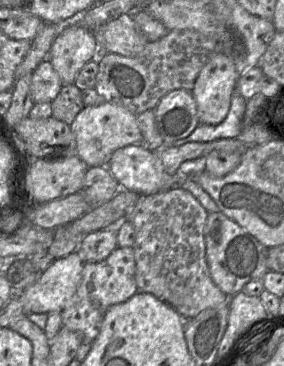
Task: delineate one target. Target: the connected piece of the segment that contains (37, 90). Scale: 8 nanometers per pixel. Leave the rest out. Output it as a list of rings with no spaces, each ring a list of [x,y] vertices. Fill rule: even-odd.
[[[48,59],[42,61],[32,72],[30,93],[34,103],[52,102],[63,83]]]

